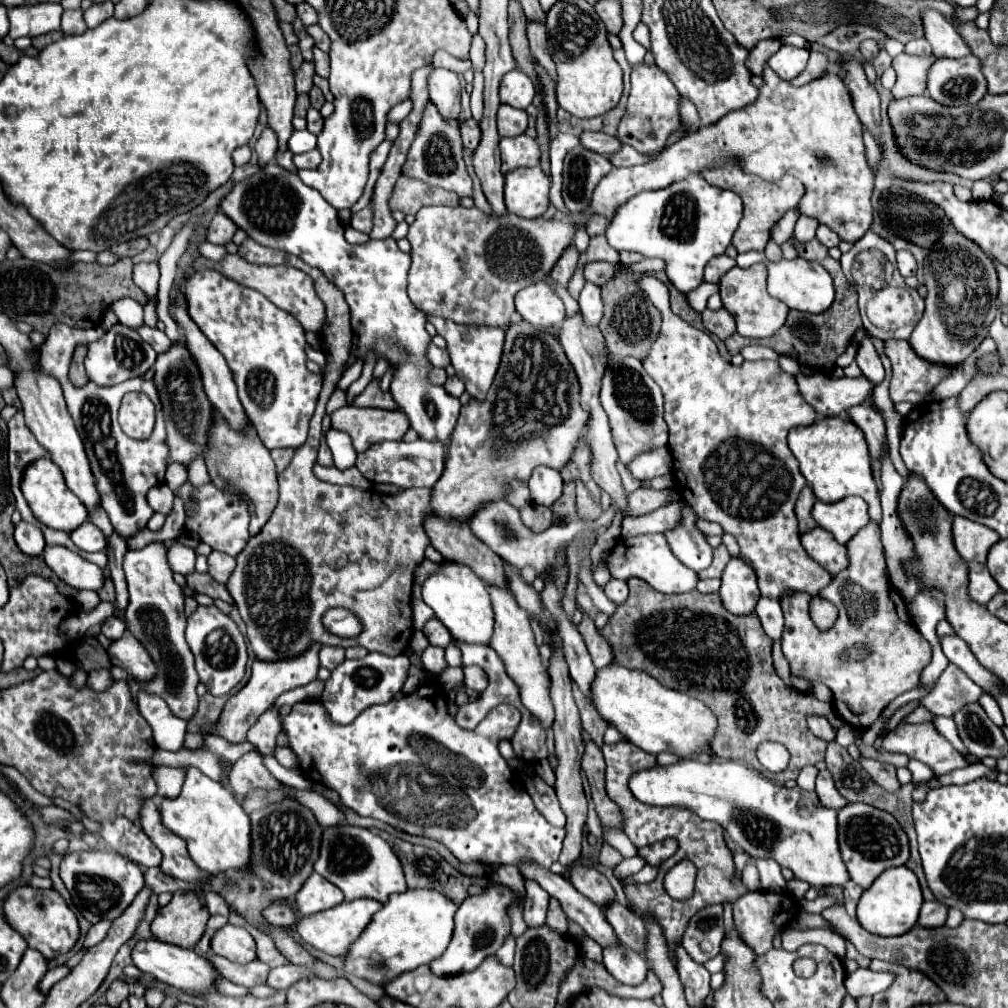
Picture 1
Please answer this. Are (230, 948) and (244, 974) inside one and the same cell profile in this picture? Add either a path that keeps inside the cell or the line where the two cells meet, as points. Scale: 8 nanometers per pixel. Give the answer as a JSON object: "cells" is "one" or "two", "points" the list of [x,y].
{"cells":"two","points":[[211,952],[240,965],[251,963],[257,958]]}

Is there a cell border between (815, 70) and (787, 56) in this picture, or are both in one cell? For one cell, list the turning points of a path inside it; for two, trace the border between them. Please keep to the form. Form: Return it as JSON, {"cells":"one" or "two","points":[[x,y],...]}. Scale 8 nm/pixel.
{"cells":"two","points":[[790,82],[792,79],[798,77],[798,75],[800,75],[800,73],[802,73],[804,69],[806,69],[811,52]]}

